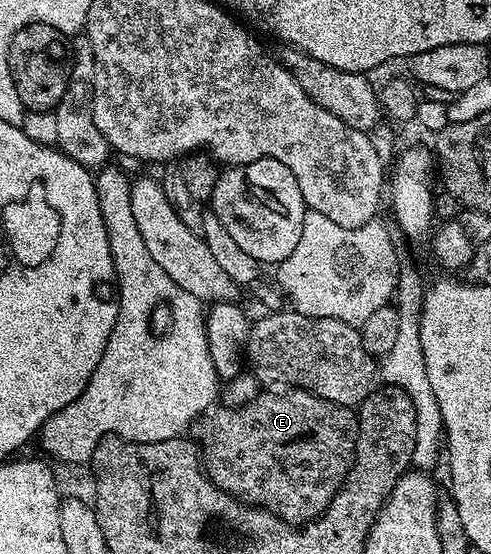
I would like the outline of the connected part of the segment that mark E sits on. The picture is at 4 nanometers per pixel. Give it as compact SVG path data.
M284 389L279 393L264 394L268 395L260 395L257 399L242 404L241 407L224 407L221 411L213 410L199 420L198 426L195 428L195 431L197 430L195 438L198 440L198 446L202 452L202 470L220 490L227 491L241 504L262 507L265 511L273 511L279 519L293 525L310 523L327 509L330 501L336 496L340 486L343 485L345 477L348 476L348 471L352 468L352 462L356 456L356 434L360 428L357 412L351 407L343 407L337 403L326 401L322 397L313 395L311 391Z

